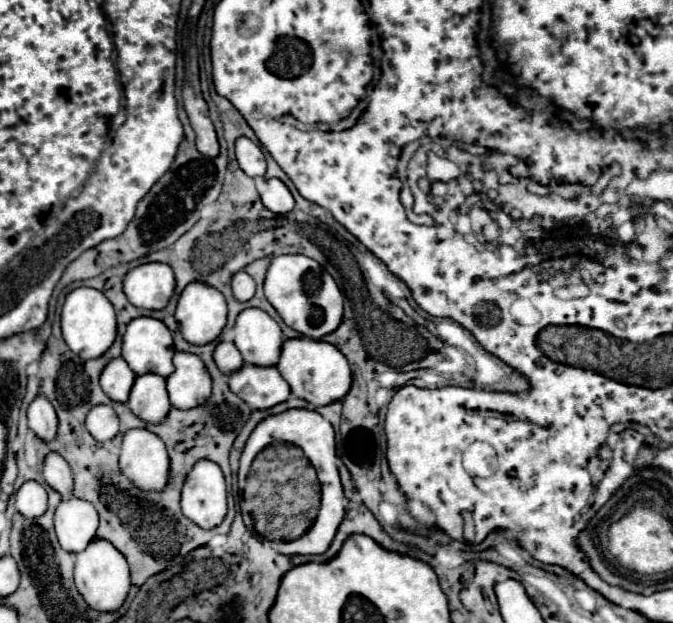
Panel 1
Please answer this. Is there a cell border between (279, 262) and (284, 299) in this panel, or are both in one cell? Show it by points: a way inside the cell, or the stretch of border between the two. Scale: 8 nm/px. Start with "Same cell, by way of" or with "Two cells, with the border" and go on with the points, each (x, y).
Same cell, by way of (281, 300)

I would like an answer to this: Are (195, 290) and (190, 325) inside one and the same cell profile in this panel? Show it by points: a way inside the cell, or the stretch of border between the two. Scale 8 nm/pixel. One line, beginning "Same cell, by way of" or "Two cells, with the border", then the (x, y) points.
Same cell, by way of (192, 308)

